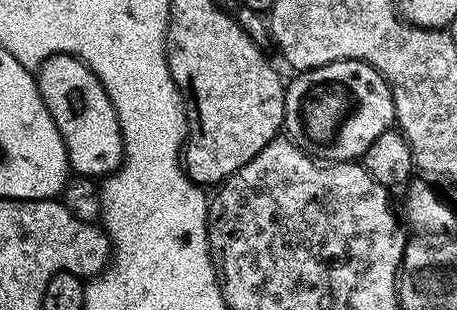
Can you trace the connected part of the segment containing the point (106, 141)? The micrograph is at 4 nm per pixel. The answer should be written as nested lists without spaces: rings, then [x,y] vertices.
[[[52,54],[37,67],[37,81],[45,108],[63,137],[70,169],[96,180],[114,174],[123,162],[123,137],[117,112],[99,77],[72,54]]]

